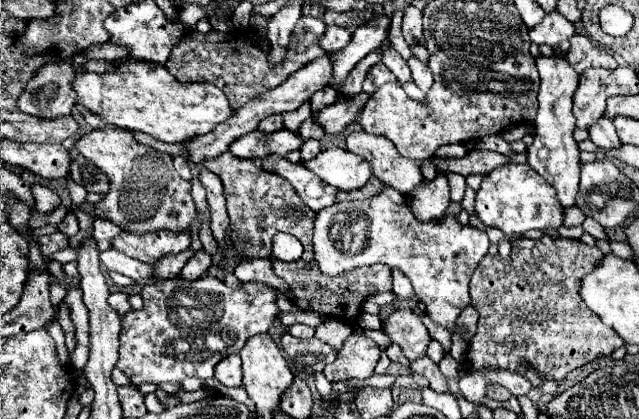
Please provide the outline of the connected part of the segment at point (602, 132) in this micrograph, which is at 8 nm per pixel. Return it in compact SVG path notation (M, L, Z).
M600 118L594 126L588 128L590 138L596 142L596 146L604 148L604 150L612 150L612 148L620 148L622 142L616 136L616 128L612 128L612 122L606 118Z

